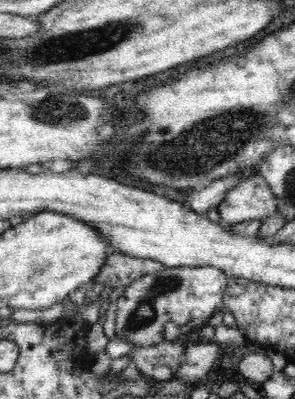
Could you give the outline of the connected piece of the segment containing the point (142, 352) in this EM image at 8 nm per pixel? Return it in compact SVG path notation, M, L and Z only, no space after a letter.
M172 340L150 347L136 347L129 357L143 375L156 381L168 381L183 360L185 347L179 340Z

